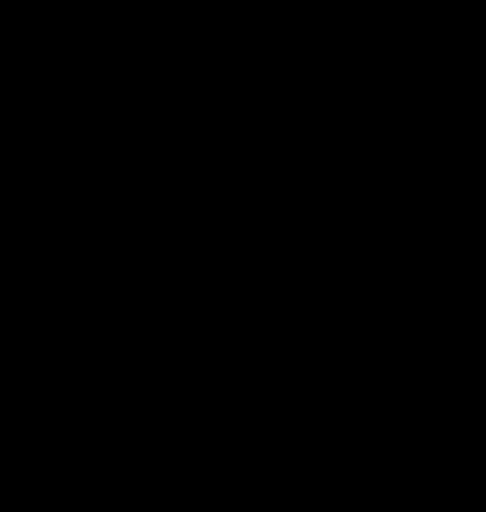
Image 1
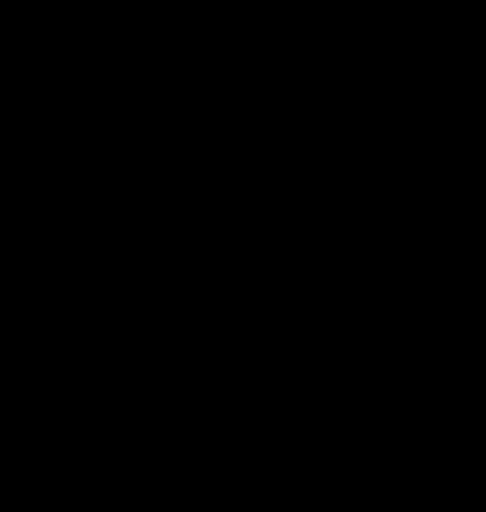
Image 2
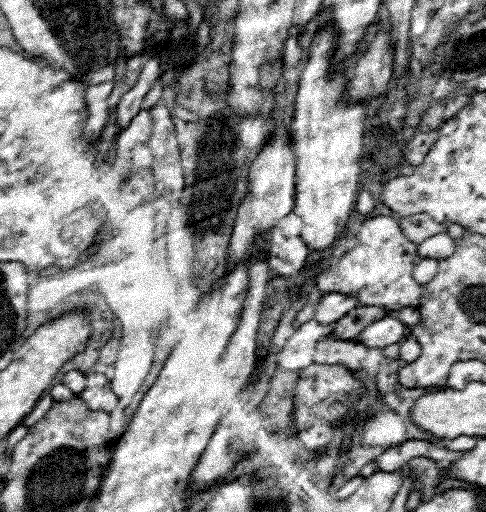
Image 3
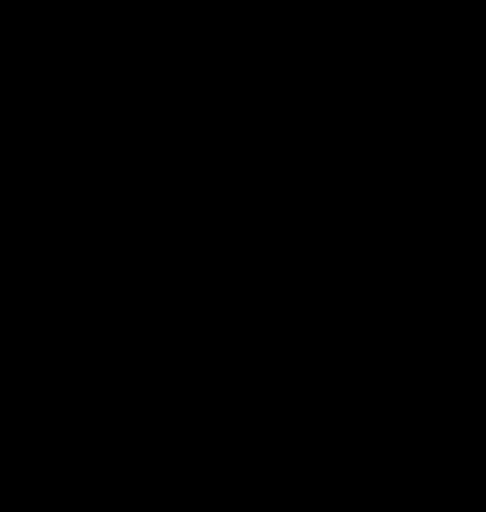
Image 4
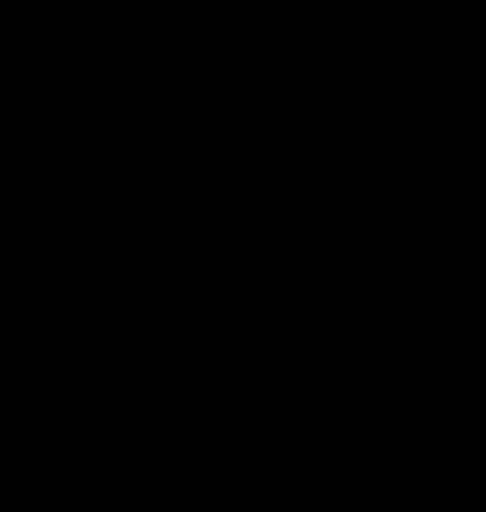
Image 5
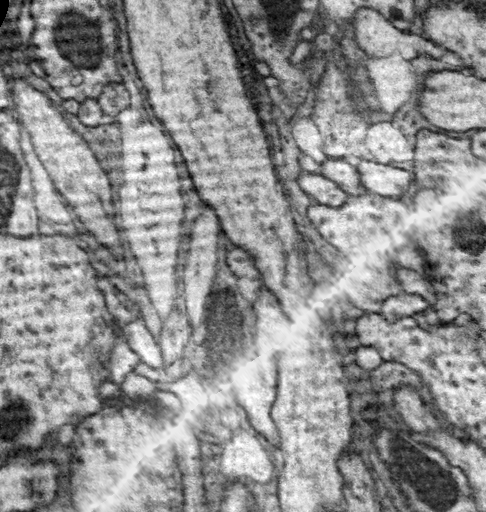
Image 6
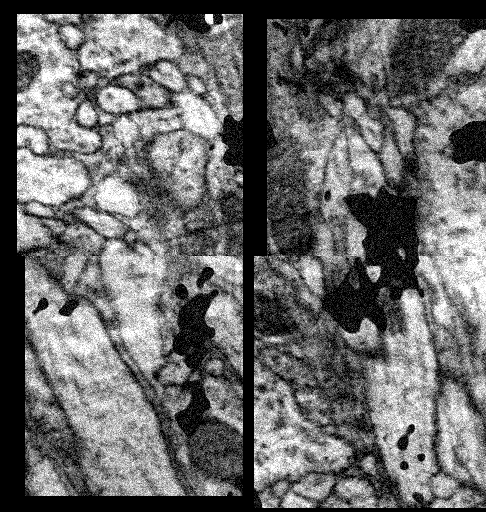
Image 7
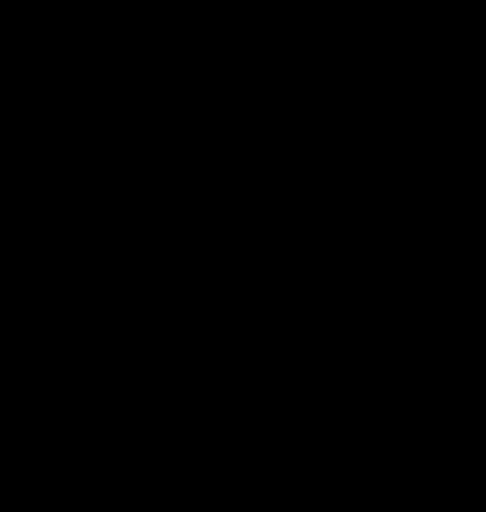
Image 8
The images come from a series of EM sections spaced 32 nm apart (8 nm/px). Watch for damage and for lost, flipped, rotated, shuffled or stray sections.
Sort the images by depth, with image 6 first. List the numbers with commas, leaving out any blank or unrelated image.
6, 7, 3

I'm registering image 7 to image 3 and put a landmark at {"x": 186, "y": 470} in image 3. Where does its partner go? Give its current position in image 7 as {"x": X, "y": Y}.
{"x": 88, "y": 444}

